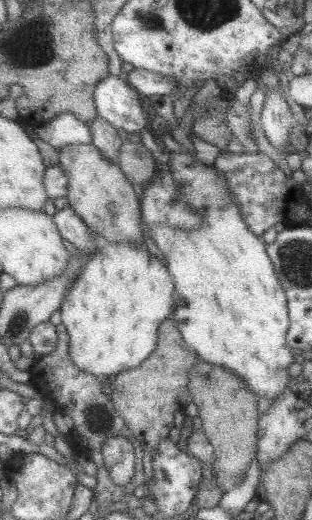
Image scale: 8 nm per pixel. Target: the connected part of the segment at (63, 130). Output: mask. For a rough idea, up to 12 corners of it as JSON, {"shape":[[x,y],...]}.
{"shape":[[64,112],[33,128],[56,150],[92,142],[89,124]]}

